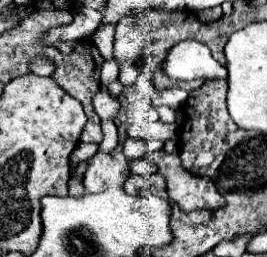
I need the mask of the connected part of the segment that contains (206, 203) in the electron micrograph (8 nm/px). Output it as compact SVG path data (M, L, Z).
M154 151L146 153L144 159L158 167L158 173L166 179L166 193L171 201L180 205L182 211L210 209L216 211L224 207L224 197L216 191L210 177L198 177L186 171L180 163L178 153Z

